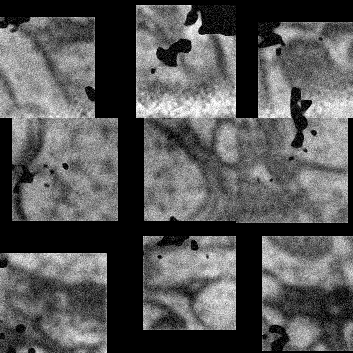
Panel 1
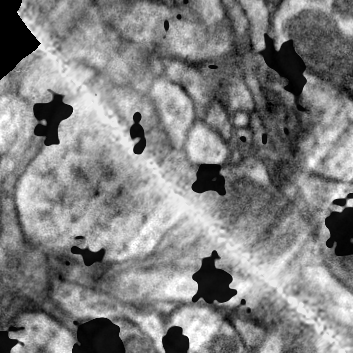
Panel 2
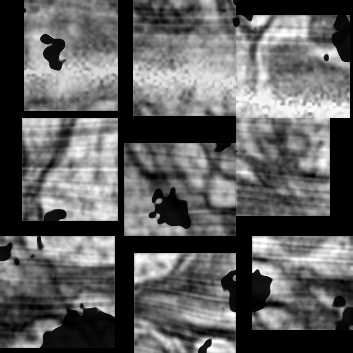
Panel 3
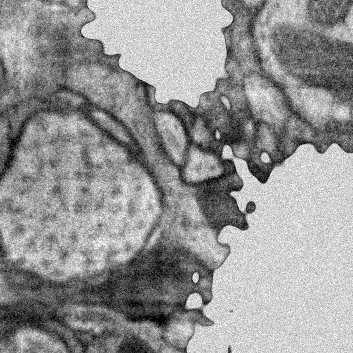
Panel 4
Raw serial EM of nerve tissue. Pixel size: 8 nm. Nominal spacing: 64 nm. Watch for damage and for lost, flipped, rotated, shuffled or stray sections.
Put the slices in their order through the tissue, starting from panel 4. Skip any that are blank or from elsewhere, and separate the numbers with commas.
4, 3, 2, 1

